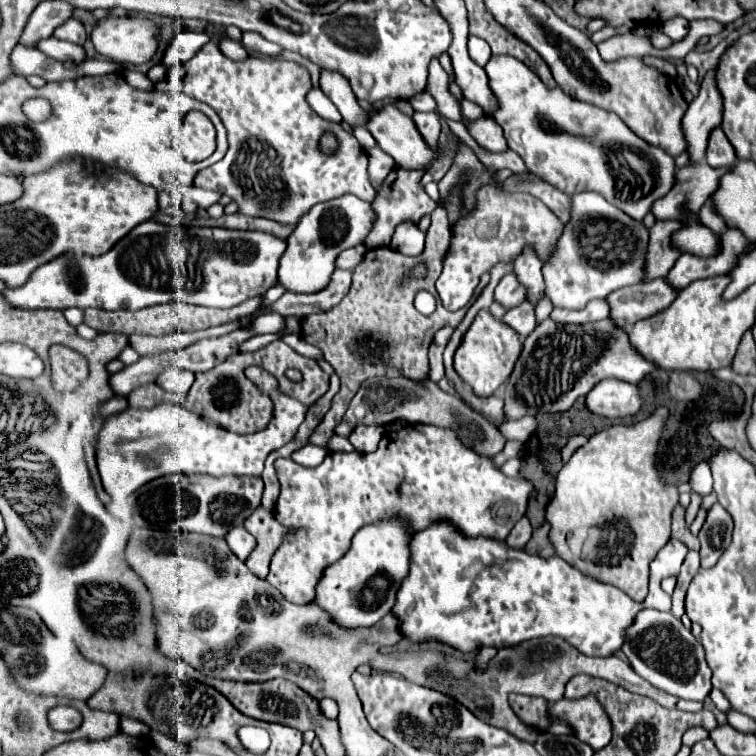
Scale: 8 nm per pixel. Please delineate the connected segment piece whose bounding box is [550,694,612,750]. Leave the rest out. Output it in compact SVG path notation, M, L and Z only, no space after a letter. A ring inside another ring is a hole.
M594 694L568 700L562 698L550 706L550 714L558 722L568 722L582 742L588 742L594 750L604 748L612 738L612 724L602 704Z

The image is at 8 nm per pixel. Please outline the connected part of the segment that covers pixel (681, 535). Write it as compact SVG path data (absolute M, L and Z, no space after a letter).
M678 504L672 512L672 536L676 540L680 540L682 544L686 544L690 550L700 550L700 544L698 544L698 538L690 532L690 528L686 526L686 520L684 520L684 514L686 514L686 508L682 504Z

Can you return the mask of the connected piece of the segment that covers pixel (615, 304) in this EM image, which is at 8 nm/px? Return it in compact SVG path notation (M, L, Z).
M666 278L642 282L640 286L620 288L608 296L608 302L612 306L610 318L620 318L620 322L628 322L630 328L636 320L668 308L676 296L678 290L672 288Z

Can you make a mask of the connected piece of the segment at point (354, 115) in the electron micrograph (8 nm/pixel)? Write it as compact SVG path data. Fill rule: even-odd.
M332 70L320 72L320 90L334 102L334 106L340 110L342 118L352 126L364 126L368 120L368 114L358 106L356 96L352 94L350 82L340 74Z

